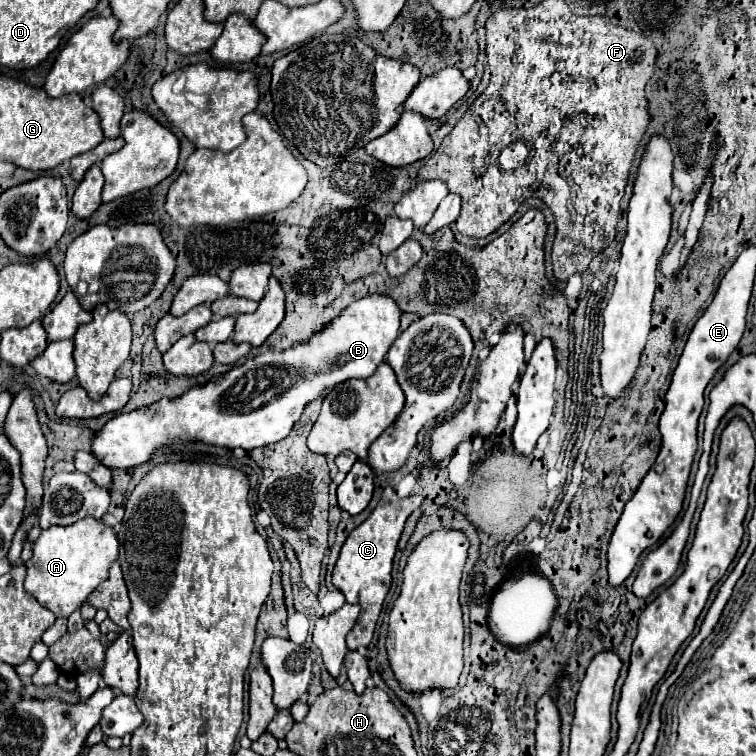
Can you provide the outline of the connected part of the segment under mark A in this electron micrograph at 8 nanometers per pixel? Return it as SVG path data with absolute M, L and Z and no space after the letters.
M81 518L71 526L51 526L43 530L33 550L35 554L27 564L25 590L55 616L67 618L79 610L97 584L109 576L109 568L119 554L119 542L111 526L95 518Z

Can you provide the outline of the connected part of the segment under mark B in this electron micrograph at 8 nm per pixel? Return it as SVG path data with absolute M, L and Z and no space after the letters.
M373 294L365 296L361 300L351 302L335 320L331 320L321 332L313 336L307 344L291 346L285 352L273 352L267 350L263 354L257 354L255 358L247 360L241 366L231 368L227 374L217 376L209 380L205 386L195 386L187 390L177 400L161 398L157 404L139 408L129 414L117 414L111 418L99 432L95 432L91 440L91 454L101 460L103 466L115 470L123 468L135 468L149 460L149 456L155 450L163 450L169 442L205 442L211 446L221 448L243 448L253 450L259 446L275 444L289 436L295 422L301 418L305 406L317 398L321 398L323 390L329 390L345 380L351 378L369 378L373 376L375 368L385 360L385 354L393 340L399 336L399 318L401 310L397 308L395 300L389 296Z

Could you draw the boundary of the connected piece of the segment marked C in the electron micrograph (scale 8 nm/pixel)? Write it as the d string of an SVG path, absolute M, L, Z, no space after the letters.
M387 486L383 490L383 496L379 500L379 504L375 506L375 510L369 514L369 518L365 522L361 522L345 540L341 554L337 558L337 564L333 568L333 586L345 594L345 600L349 604L359 604L361 606L361 616L357 618L355 626L351 628L351 632L347 634L347 650L359 650L359 648L367 648L371 638L373 638L373 630L375 630L375 622L381 614L381 606L383 600L391 588L391 568L393 568L393 556L397 552L397 542L399 536L403 532L403 524L409 518L409 514L419 508L419 504L423 502L423 496L413 494L407 498L399 498L397 492Z

